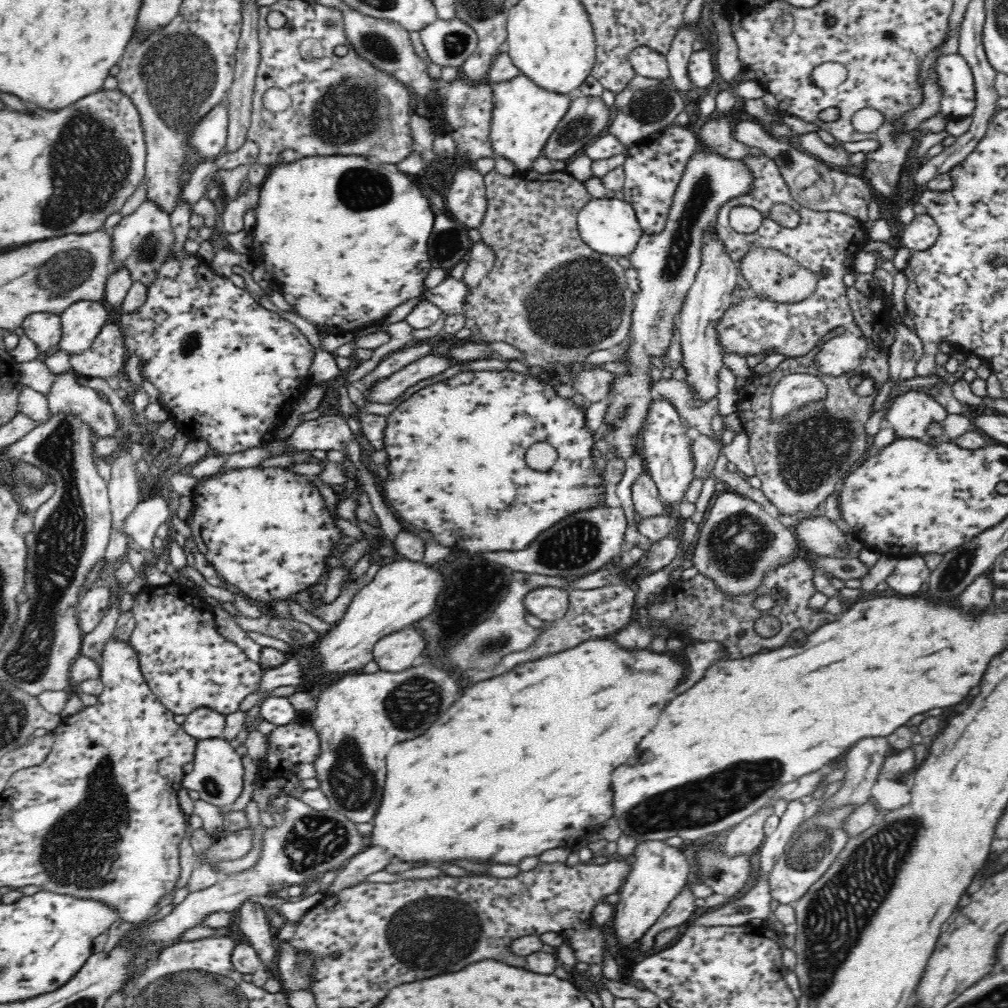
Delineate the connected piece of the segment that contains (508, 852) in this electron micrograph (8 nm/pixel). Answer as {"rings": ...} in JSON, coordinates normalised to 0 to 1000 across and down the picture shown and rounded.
{"rings":[[[600,633],[580,635],[577,639],[558,647],[542,650],[536,655],[522,657],[512,661],[508,667],[492,671],[488,675],[474,677],[462,683],[460,690],[452,694],[444,706],[440,706],[423,728],[403,734],[399,738],[391,738],[385,748],[385,766],[382,772],[379,794],[368,813],[369,823],[362,829],[364,839],[381,842],[387,850],[387,855],[423,855],[423,857],[448,857],[450,853],[464,853],[464,855],[484,858],[494,856],[498,858],[515,859],[520,851],[533,851],[546,841],[558,841],[560,835],[575,834],[589,825],[609,808],[608,778],[605,776],[609,762],[619,758],[625,752],[625,746],[637,736],[637,732],[653,718],[653,710],[663,694],[667,694],[669,683],[675,679],[679,671],[679,660],[663,652],[661,648],[652,649],[647,645],[622,646],[613,642],[611,636]]]}

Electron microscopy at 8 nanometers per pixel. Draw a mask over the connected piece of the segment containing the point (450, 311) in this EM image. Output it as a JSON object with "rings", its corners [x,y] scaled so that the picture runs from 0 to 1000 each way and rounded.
{"rings":[[[443,273],[435,284],[419,293],[423,299],[430,300],[442,314],[445,314],[460,311],[461,296],[467,286],[468,284],[464,284],[459,277]]]}

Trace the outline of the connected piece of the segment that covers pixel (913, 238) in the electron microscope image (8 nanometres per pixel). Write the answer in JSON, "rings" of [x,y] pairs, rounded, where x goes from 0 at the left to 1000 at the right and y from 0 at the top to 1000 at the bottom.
{"rings":[[[921,211],[909,213],[894,232],[897,244],[903,249],[917,249],[925,246],[931,235],[932,224]]]}

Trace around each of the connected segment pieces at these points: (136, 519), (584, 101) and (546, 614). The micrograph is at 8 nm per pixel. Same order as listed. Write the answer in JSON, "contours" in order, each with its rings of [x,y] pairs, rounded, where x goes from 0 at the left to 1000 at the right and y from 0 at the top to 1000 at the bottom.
{"contours":[[[[159,492],[146,493],[136,500],[132,508],[123,516],[121,529],[125,536],[128,534],[136,543],[155,547],[151,536],[161,520],[171,514],[169,500]]],[[[576,96],[566,101],[565,109],[538,147],[538,155],[548,161],[567,157],[600,132],[603,125],[606,113],[595,96]]],[[[538,581],[527,584],[519,599],[530,611],[541,617],[557,614],[564,604],[565,587],[563,584],[550,581]]]]}

